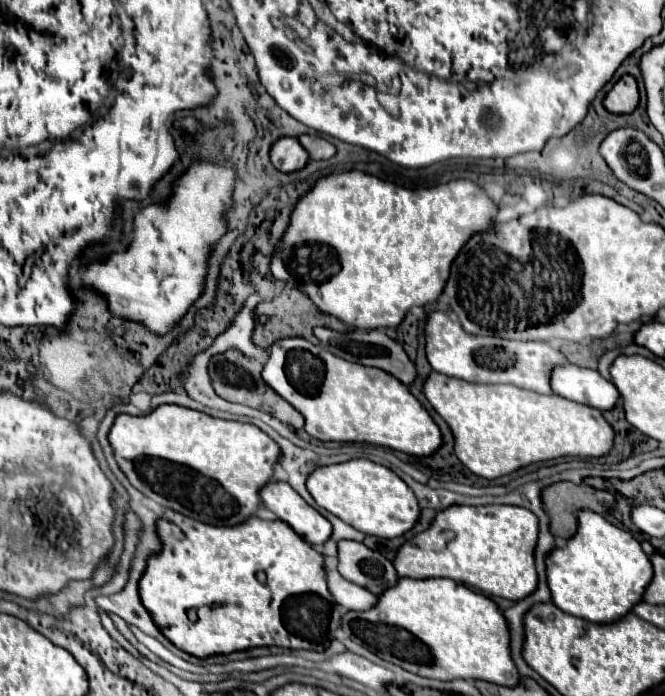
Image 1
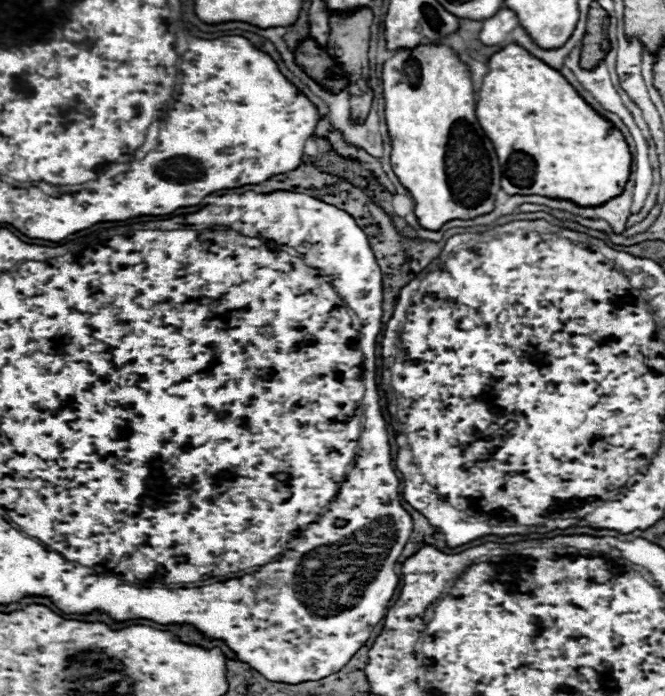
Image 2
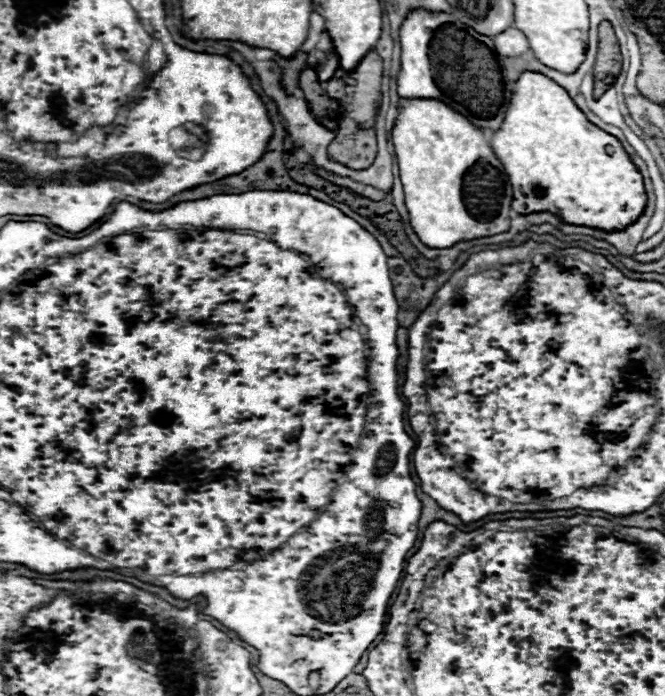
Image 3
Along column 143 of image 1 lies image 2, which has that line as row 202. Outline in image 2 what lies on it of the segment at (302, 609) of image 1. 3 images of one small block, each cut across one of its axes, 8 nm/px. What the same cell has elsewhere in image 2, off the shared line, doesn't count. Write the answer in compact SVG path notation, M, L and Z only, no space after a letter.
M506 44L500 52L490 56L488 74L476 98L476 116L498 154L504 176L500 186L506 194L540 194L572 200L582 206L598 206L624 190L632 156L620 130L588 106L558 70L546 66L522 46Z

